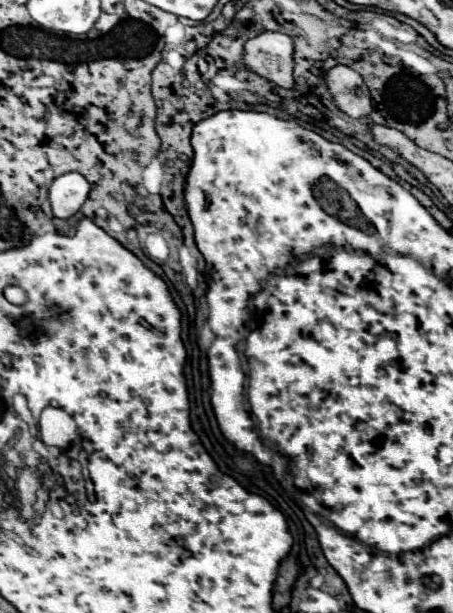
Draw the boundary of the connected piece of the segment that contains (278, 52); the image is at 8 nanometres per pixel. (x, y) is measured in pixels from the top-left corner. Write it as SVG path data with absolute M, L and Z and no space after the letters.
M263 31L249 39L243 63L279 87L293 87L293 39L285 33Z

